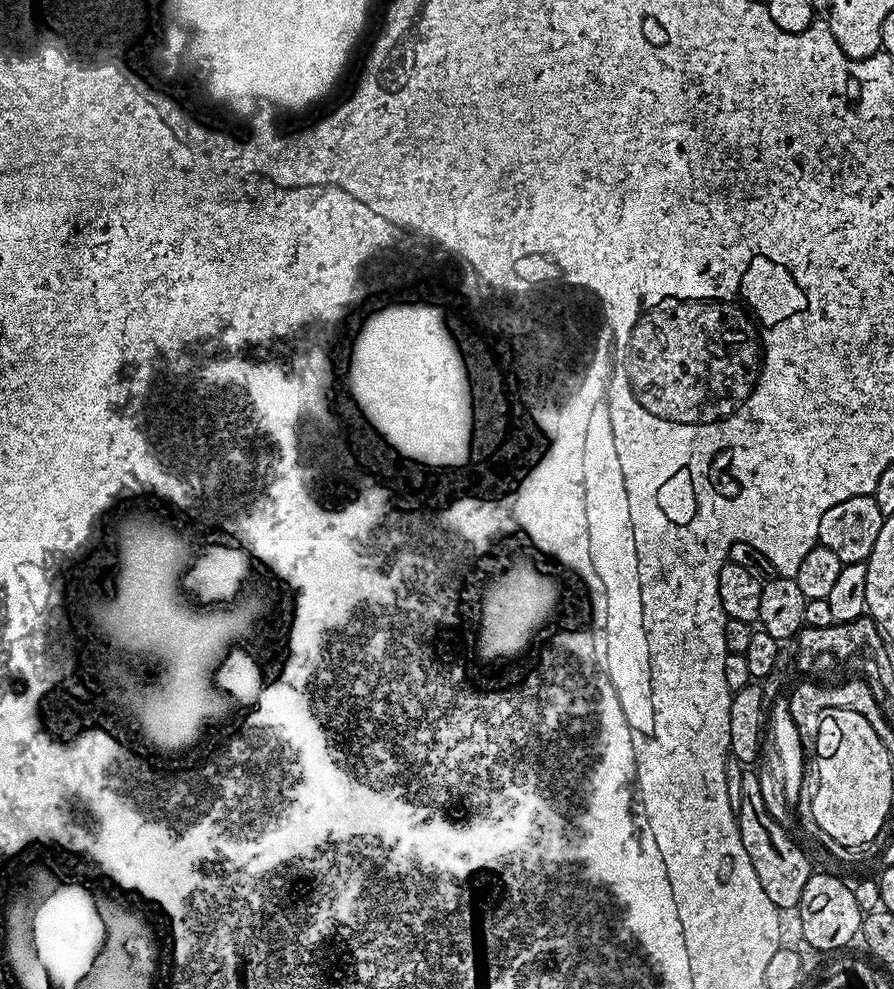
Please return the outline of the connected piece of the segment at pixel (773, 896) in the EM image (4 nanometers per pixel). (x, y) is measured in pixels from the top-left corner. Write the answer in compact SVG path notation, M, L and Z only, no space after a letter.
M744 770L740 776L740 797L734 800L736 825L742 838L742 846L746 854L750 854L750 862L754 862L754 874L758 874L758 882L762 882L762 890L766 890L766 898L774 902L781 910L795 909L802 898L802 890L806 890L806 882L814 871L814 865L808 856L787 836L785 825L774 822L762 806L762 790L760 778L755 771Z

